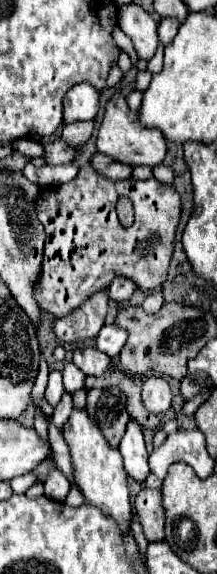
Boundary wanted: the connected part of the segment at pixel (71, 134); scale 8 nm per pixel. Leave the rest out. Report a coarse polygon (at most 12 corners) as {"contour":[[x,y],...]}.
{"contour":[[72,122],[62,128],[70,146],[80,146],[92,136],[92,122]]}

